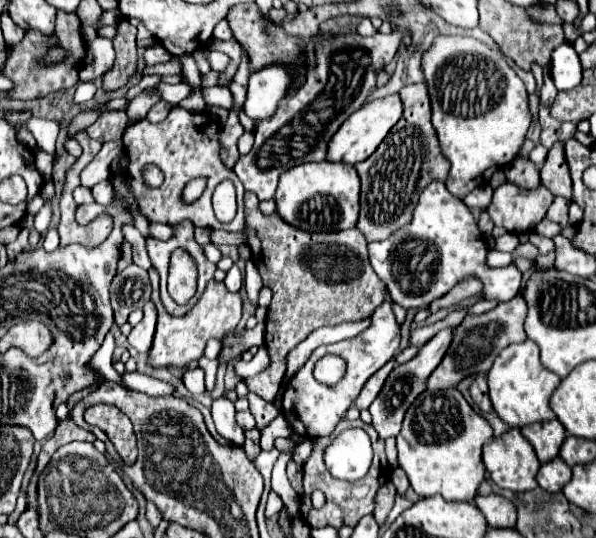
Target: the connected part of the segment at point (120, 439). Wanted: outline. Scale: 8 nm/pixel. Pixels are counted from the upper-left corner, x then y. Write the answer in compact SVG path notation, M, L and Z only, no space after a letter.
M94 405L85 410L84 417L90 425L98 425L100 429L104 429L124 463L130 465L136 461L136 437L130 419L122 411L110 405Z

